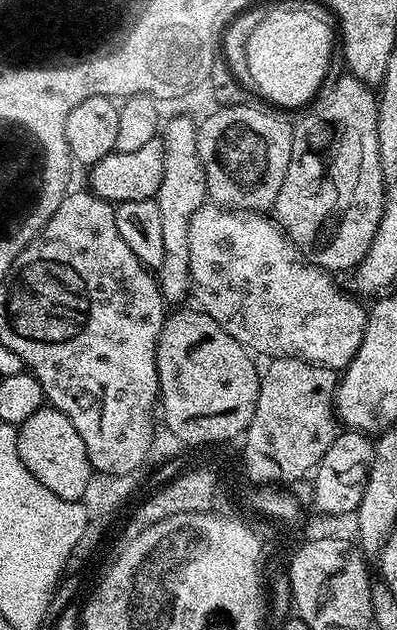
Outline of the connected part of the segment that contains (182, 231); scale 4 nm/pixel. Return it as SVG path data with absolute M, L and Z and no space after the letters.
M187 118L166 119L161 130L161 141L165 152L165 176L161 176L161 188L157 201L161 208L161 233L165 243L165 260L161 260L157 271L159 290L167 304L183 304L191 294L189 272L189 224L193 216L208 201L207 181L197 148L199 132L196 123Z

